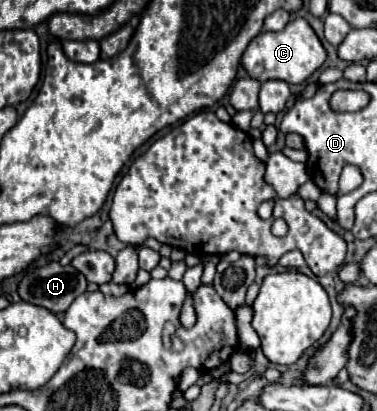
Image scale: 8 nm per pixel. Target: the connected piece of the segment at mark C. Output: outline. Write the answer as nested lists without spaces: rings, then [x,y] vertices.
[[[303,17],[291,21],[283,31],[277,31],[277,33],[263,31],[249,43],[249,47],[243,53],[243,65],[249,73],[249,77],[253,77],[261,83],[269,81],[269,79],[281,79],[291,85],[299,85],[309,75],[313,75],[325,63],[325,59],[327,59],[327,51],[325,51],[323,43],[319,41],[317,33]]]

